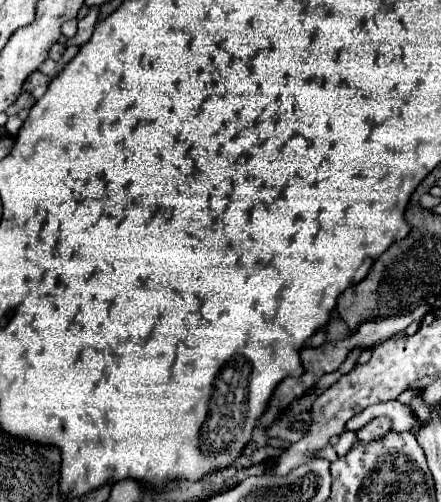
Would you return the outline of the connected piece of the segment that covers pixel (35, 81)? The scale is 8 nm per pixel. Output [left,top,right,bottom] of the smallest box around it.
[23,71,49,100]

